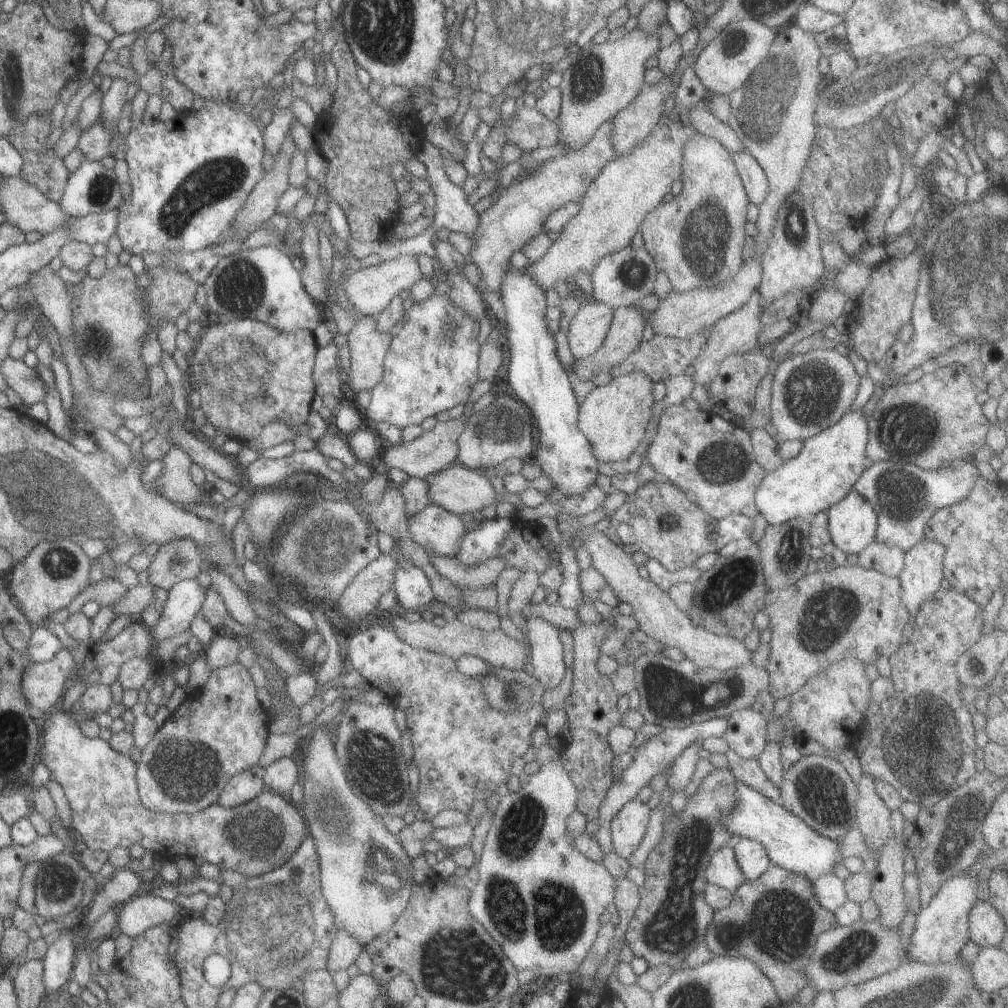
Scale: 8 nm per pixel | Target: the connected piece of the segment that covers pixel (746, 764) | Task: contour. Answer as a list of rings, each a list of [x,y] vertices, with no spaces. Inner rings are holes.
[[[728,749],[724,755],[728,762],[727,769],[733,775],[735,782],[740,782],[756,790],[769,800],[775,802],[775,804],[781,804],[781,798],[779,798],[777,787],[763,774],[756,758],[742,759],[731,749]]]

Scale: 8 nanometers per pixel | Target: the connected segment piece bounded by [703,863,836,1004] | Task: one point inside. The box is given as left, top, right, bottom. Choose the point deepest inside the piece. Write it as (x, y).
(772, 921)

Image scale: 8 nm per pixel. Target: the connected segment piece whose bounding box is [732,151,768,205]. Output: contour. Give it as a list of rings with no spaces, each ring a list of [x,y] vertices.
[[[737,151],[732,154],[732,161],[748,202],[758,205],[764,199],[768,189],[768,182],[763,169],[745,151]]]

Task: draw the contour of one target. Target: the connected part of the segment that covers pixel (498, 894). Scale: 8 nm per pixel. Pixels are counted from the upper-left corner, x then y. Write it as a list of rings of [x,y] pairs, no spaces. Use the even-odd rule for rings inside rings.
[[[559,754],[549,762],[542,764],[532,775],[528,775],[527,782],[522,784],[516,792],[508,792],[503,796],[499,796],[498,803],[492,810],[492,819],[489,830],[485,835],[482,849],[475,866],[477,867],[477,880],[475,886],[470,890],[468,898],[469,914],[477,921],[487,932],[489,936],[501,946],[503,954],[509,958],[509,962],[515,966],[517,971],[527,969],[530,970],[535,978],[550,978],[554,974],[572,973],[579,966],[579,963],[586,957],[589,947],[593,944],[596,932],[601,926],[599,923],[599,915],[606,910],[609,902],[614,897],[615,879],[605,870],[602,863],[596,863],[582,854],[579,854],[574,847],[574,838],[566,831],[565,819],[569,814],[575,811],[578,792],[575,790],[573,783],[570,781],[568,774],[562,767]]]

